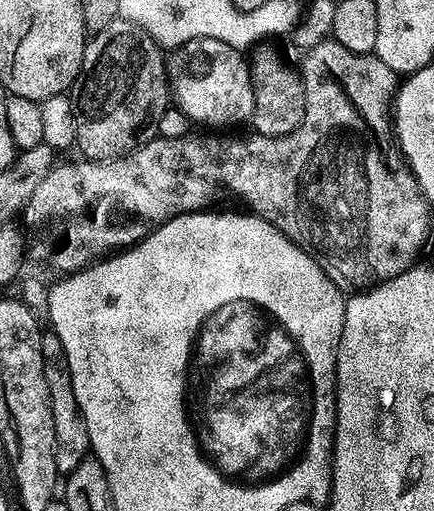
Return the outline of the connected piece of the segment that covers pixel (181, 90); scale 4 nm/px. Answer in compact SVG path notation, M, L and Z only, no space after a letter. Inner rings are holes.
M201 37L182 50L179 70L173 73L173 97L192 122L212 125L212 130L223 131L226 125L250 122L255 116L255 87L251 67L240 50L229 47L221 39Z

